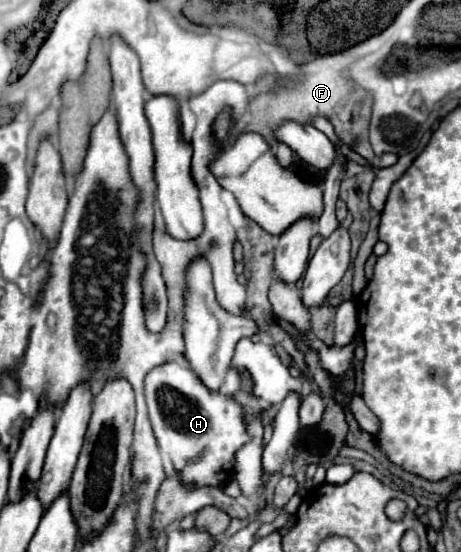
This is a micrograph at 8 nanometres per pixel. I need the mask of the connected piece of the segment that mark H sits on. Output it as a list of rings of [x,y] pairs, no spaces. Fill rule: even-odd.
[[[177,362],[161,364],[147,374],[145,398],[157,444],[171,460],[183,486],[225,486],[235,474],[235,450],[247,442],[243,406],[227,394],[207,390],[191,368]]]

